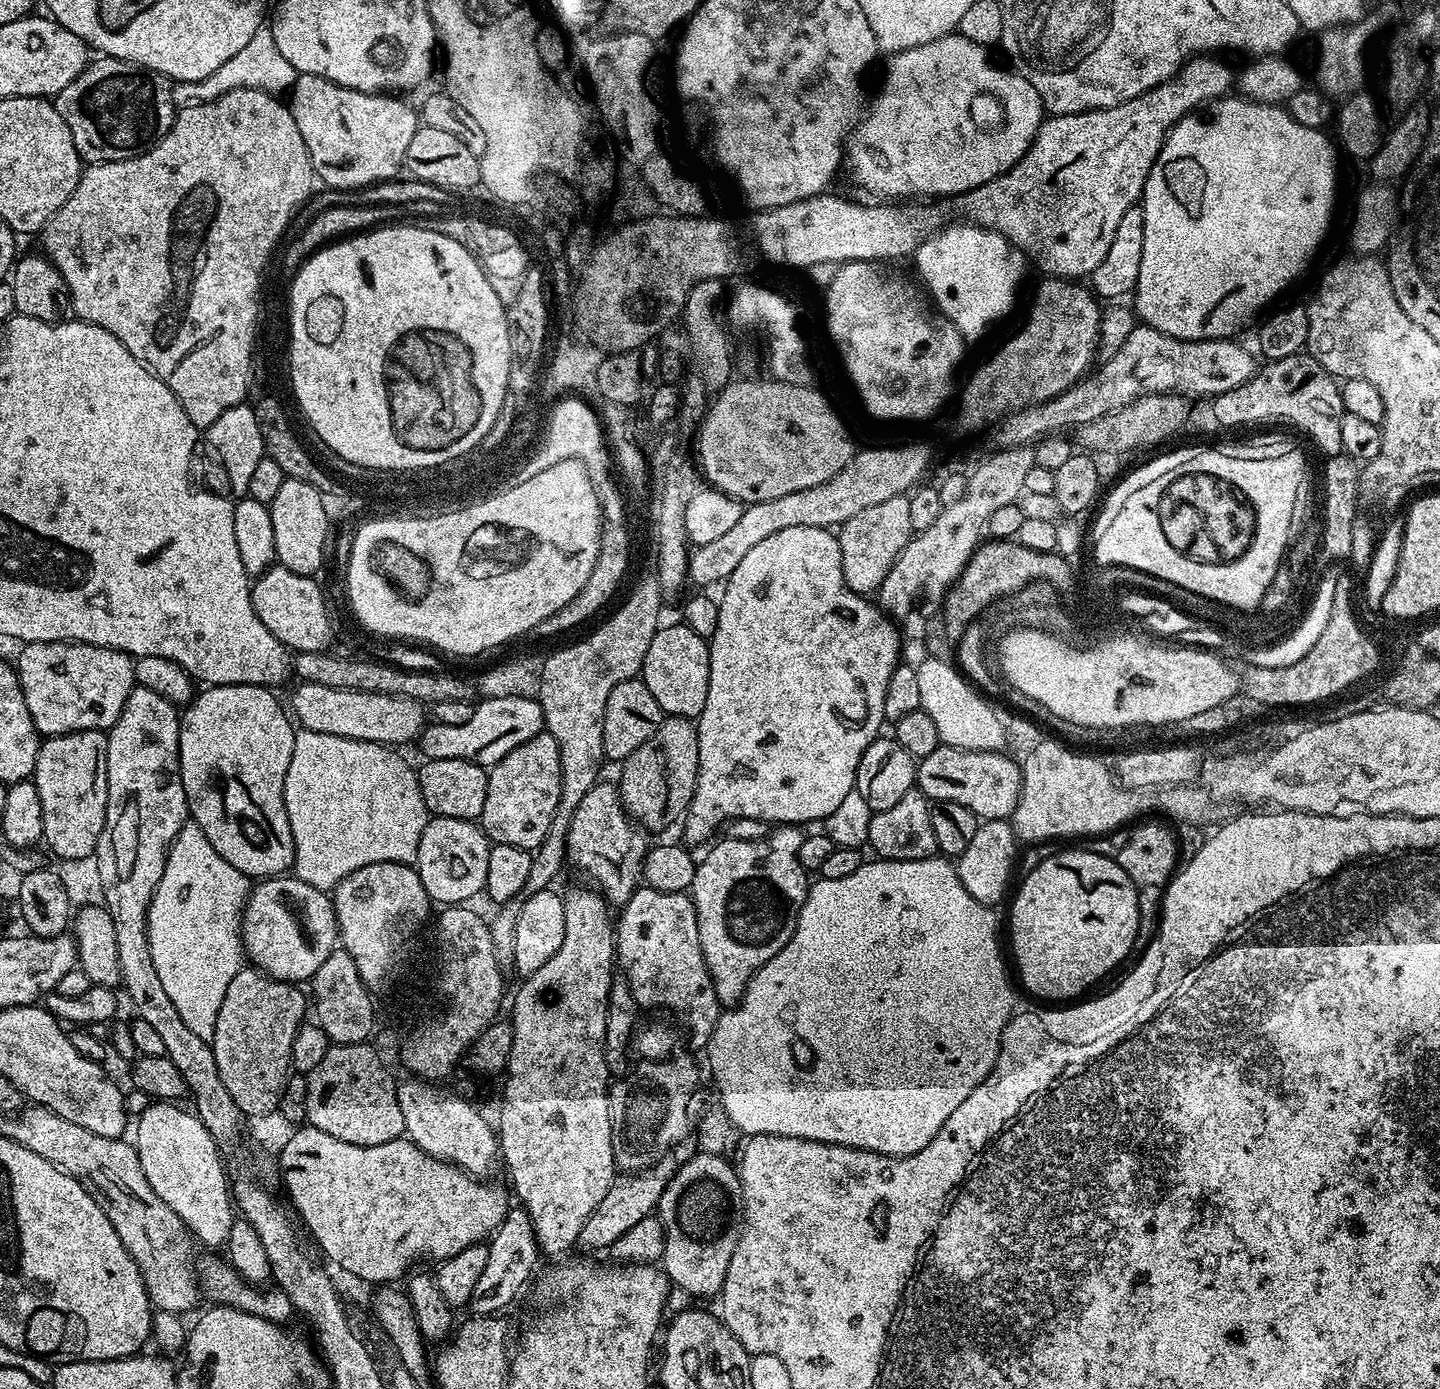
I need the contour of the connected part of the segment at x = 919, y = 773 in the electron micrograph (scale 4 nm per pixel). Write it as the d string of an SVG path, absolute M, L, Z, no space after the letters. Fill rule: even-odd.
M941 746L916 766L916 788L929 802L952 802L964 806L981 821L1008 820L1018 806L1022 790L1022 768L999 752L961 752Z

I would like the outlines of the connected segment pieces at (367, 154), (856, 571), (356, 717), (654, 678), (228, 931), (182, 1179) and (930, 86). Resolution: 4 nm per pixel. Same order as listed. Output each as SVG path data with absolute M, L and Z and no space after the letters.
M300 74L292 84L291 96L294 122L298 122L298 134L302 134L302 142L306 142L312 171L319 179L321 176L325 180L328 188L367 188L369 184L391 180L399 173L396 171L401 171L406 146L410 146L410 138L414 138L418 127L418 116L400 101L399 95L359 92L338 86L321 76Z
M907 495L886 498L886 502L869 506L867 510L862 510L862 514L854 514L850 522L839 525L838 539L842 550L844 577L850 590L861 594L879 593L884 579L913 538L910 504L911 499Z
M303 682L297 683L295 686L297 688L292 692L290 712L295 723L306 732L338 734L342 738L401 746L400 744L408 744L411 740L413 743L426 727L426 719L424 720L426 708L417 700L390 694L334 690L330 686L318 686Z
M683 622L672 624L669 628L668 625L661 626L654 634L654 642L650 642L650 650L646 650L642 679L668 716L699 718L702 714L710 686L708 646L709 641L694 634L694 630Z
M191 822L184 824L168 848L166 866L162 870L162 878L154 890L154 898L150 902L148 941L150 942L150 955L154 957L154 970L158 970L158 978L162 981L170 1002L174 1002L178 1015L182 1017L182 1022L186 1022L186 1026L190 1026L190 1030L194 1030L194 1034L198 1034L198 1038L209 1042L214 1038L214 1022L218 1022L218 1010L222 1007L222 998L226 998L226 986L230 986L234 974L238 974L246 964L244 933L240 931L240 921L244 919L244 908L248 904L249 891L249 877L244 876L242 870L234 870L234 866L230 866L230 862L226 862L226 858L222 858L222 854L218 854L218 850L214 850L214 846L210 846L206 834L202 834L202 830L197 824Z
M169 1101L149 1103L148 1108L137 1117L138 1126L134 1147L142 1163L143 1174L146 1175L146 1180L153 1187L158 1198L161 1198L162 1202L165 1202L166 1206L169 1206L170 1210L181 1218L183 1224L199 1243L201 1241L210 1247L208 1249L216 1250L216 1247L223 1247L227 1243L230 1226L236 1219L230 1180L229 1177L226 1178L224 1166L220 1160L222 1152L216 1140L206 1130L200 1118L195 1113L188 1112Z
M959 34L943 36L934 42L926 42L922 46L914 46L910 50L891 53L887 57L888 69L884 72L884 81L880 84L880 93L871 97L870 107L866 115L861 119L858 127L853 131L846 144L846 164L852 167L856 180L868 192L873 192L876 198L900 198L896 196L916 196L912 198L951 198L961 195L978 186L982 182L990 182L990 178L998 178L1006 170L1010 170L1026 154L1026 150L1032 145L1046 113L1042 98L1038 98L1038 90L1026 82L1020 73L1015 70L1003 68L992 61L993 53L982 47L978 42L970 42L970 38Z

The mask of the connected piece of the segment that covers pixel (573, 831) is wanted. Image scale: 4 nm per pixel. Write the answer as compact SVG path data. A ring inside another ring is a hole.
M615 783L595 784L578 802L578 810L568 827L568 859L580 872L588 872L591 887L612 906L623 906L641 887L644 859L650 849L649 833L629 816Z

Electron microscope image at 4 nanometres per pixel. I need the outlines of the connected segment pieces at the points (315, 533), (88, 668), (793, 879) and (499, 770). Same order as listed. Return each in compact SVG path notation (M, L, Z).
M284 479L270 505L270 522L274 522L274 550L279 567L294 570L299 576L315 577L324 564L324 543L330 529L322 510L321 492L308 482Z
M61 642L58 644L24 644L21 649L20 657L14 660L14 667L16 673L20 676L22 694L26 698L26 710L30 710L30 718L34 722L34 726L41 737L61 736L62 734L81 732L82 730L107 730L114 726L114 722L118 722L118 714L122 714L122 706L126 706L126 698L131 694L136 684L136 665L133 657L129 656L127 652L110 650L109 648L94 646L93 644L74 644L71 642Z
M780 826L762 840L717 839L707 849L709 852L705 854L704 861L701 859L696 865L690 895L698 914L702 954L721 1005L739 1004L752 981L752 975L766 966L766 962L770 962L770 958L774 958L774 954L781 952L786 942L792 940L798 914L808 898L810 887L809 873L805 872L796 857L804 838L805 833L799 827Z
M545 730L488 769L486 806L482 806L478 823L492 844L534 850L544 841L554 822L561 794L562 766L558 742Z

